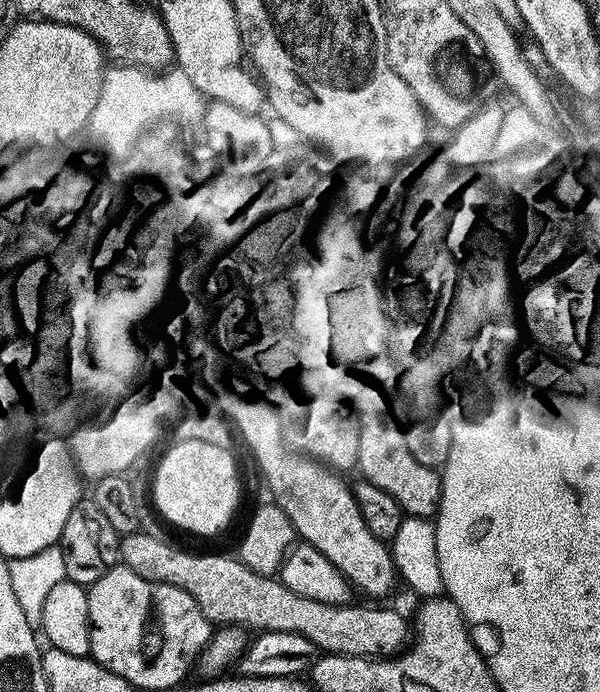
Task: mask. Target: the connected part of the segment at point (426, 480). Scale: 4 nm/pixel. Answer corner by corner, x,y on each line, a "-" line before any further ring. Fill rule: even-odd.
365,386
362,394
355,402
355,409
360,417
360,437
358,438
358,462
356,468
359,475
363,479
372,483
379,490
384,490
386,494
394,498
398,502
398,506
404,514
409,516
421,516
432,518
440,510
440,499
444,491
440,485
442,476
439,471
430,466
422,466
422,462
418,462
418,458
414,458
414,454
410,454
410,450
406,450
406,442
404,441
404,433
401,425
392,424
392,420
388,416
384,416
384,400
385,393
381,392
375,386

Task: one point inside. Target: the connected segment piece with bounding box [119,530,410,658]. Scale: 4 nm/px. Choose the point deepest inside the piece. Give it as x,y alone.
229,594

